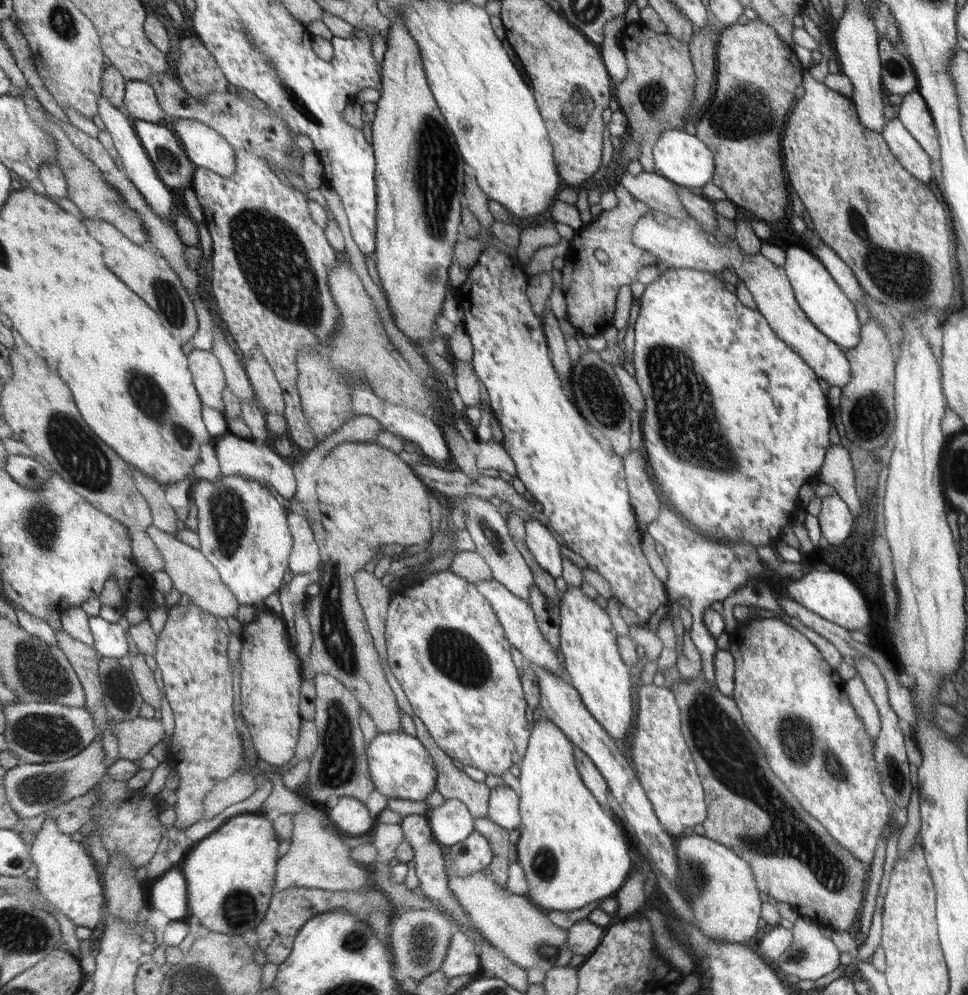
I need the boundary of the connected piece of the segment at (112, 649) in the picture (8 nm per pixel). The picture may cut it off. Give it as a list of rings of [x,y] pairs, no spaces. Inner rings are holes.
[[[90,616],[90,627],[95,637],[95,650],[103,657],[123,658],[129,654],[129,642],[121,624],[107,622],[101,616]]]

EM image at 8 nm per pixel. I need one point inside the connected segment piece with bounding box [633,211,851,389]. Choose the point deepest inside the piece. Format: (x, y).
(681, 243)

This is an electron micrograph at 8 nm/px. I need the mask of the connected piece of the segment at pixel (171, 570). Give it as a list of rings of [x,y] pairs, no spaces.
[[[151,524],[149,528],[144,530],[161,549],[165,557],[165,572],[171,578],[173,586],[181,594],[188,594],[203,610],[214,616],[221,618],[235,616],[240,604],[236,601],[233,593],[223,584],[219,574],[211,565],[211,561],[202,553],[201,549],[193,548],[185,542],[181,542],[176,535],[163,532],[155,525]]]

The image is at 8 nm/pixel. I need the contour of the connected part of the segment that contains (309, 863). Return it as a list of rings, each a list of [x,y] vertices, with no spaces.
[[[303,796],[303,806],[299,812],[291,815],[293,836],[289,850],[278,860],[278,868],[274,872],[274,890],[279,892],[289,887],[307,887],[328,891],[345,891],[346,893],[360,893],[367,887],[367,874],[361,868],[361,863],[349,858],[351,846],[337,840],[329,834],[323,826],[325,814],[317,810],[311,801]]]

